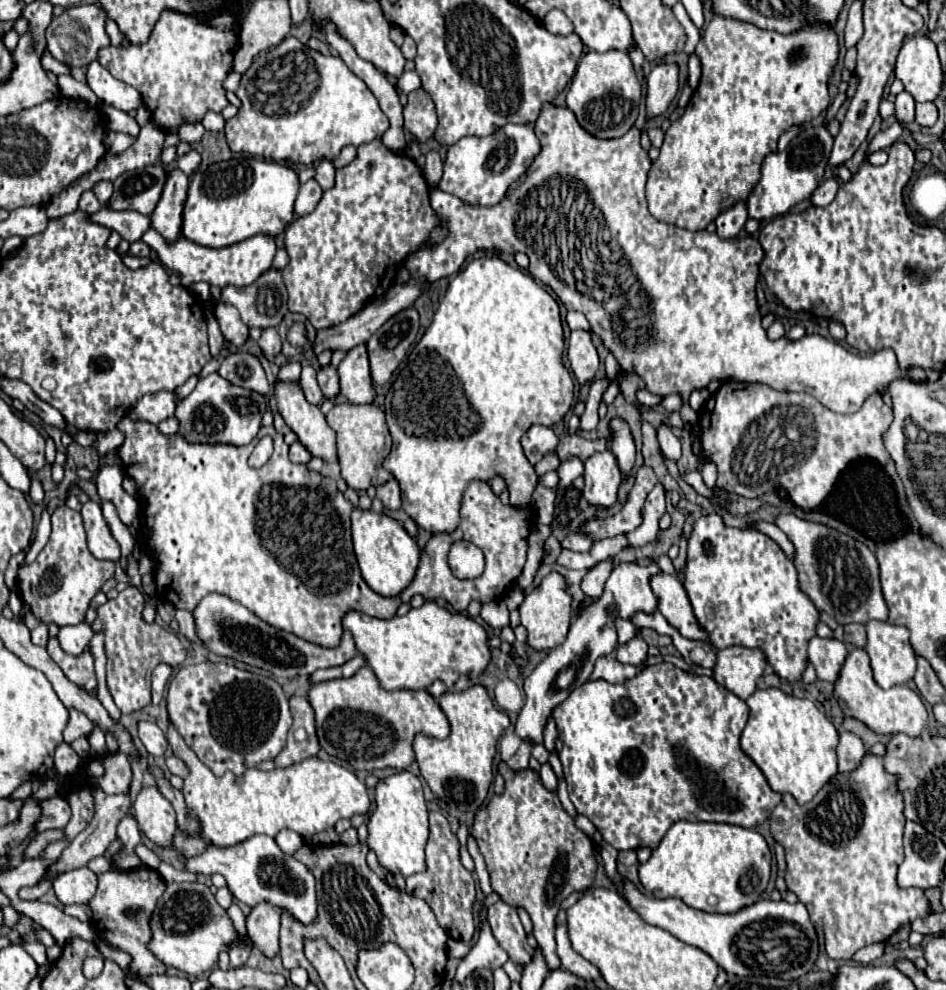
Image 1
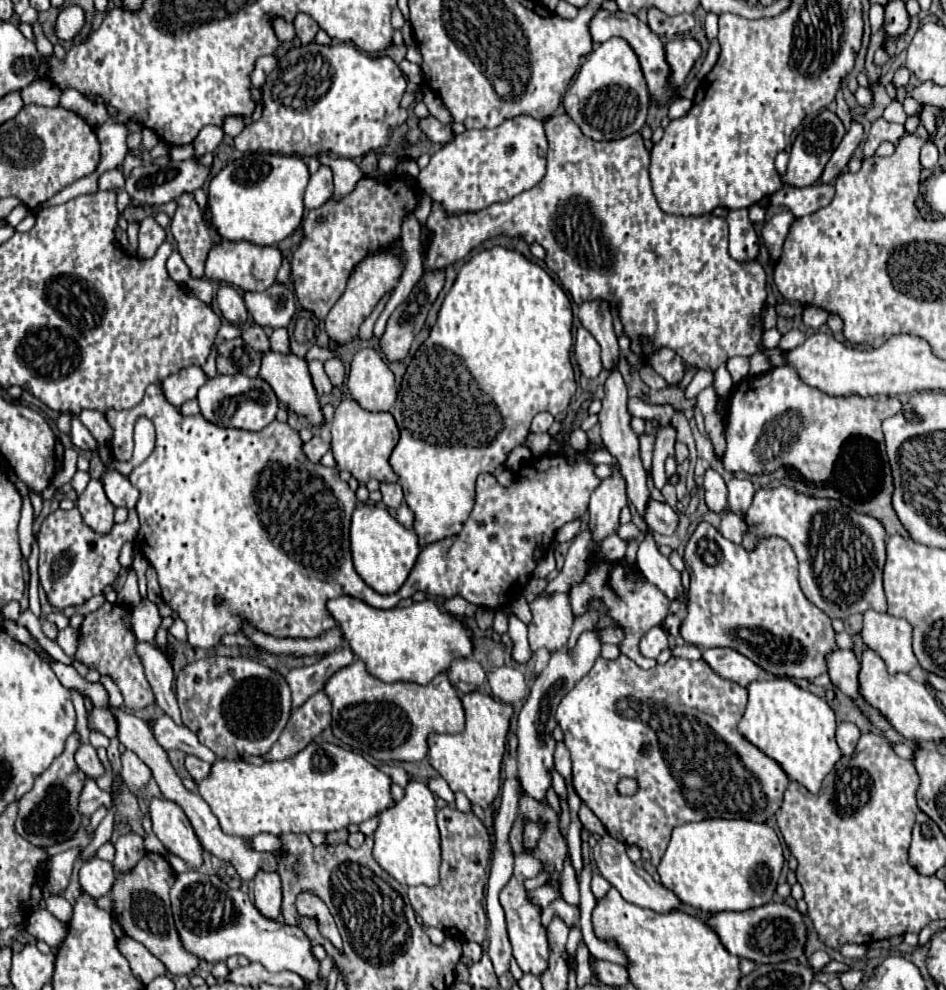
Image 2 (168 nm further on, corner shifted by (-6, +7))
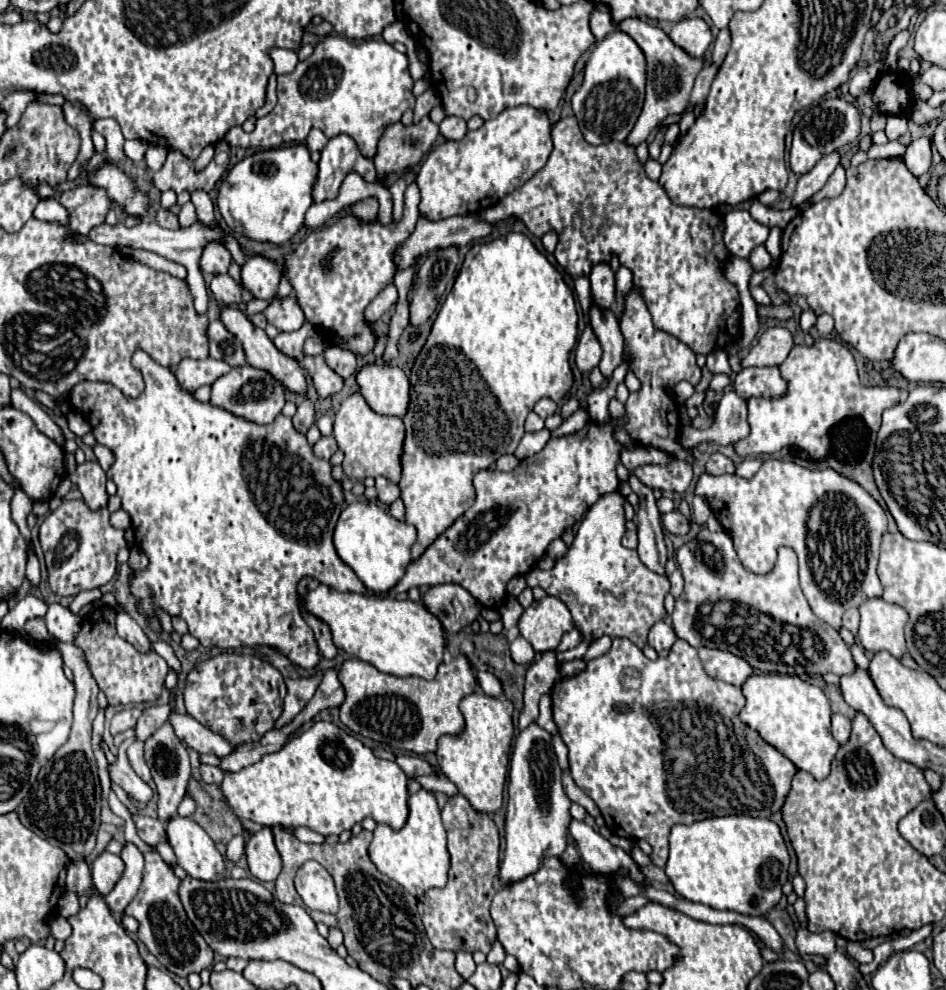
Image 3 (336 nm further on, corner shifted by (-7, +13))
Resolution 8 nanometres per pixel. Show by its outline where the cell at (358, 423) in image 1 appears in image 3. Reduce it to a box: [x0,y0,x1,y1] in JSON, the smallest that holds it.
[334,394,404,484]

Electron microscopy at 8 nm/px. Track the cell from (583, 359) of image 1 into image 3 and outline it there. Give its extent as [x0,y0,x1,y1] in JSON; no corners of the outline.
[574,314,602,372]

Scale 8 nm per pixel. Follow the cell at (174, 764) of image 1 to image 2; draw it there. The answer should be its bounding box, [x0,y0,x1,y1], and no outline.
[185,754,211,782]

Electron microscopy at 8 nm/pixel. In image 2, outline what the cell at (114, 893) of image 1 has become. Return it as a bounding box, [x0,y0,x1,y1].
[109,852,199,974]

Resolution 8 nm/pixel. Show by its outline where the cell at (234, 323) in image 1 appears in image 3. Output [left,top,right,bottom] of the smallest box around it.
[210,274,242,306]

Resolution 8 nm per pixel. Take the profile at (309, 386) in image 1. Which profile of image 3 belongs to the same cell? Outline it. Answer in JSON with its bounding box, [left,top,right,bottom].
[302,356,344,398]

